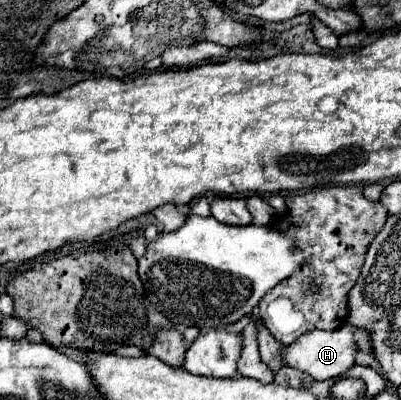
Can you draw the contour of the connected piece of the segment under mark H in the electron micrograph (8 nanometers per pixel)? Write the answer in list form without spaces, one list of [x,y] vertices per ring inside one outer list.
[[[341,326],[331,332],[325,332],[325,330],[305,332],[293,344],[281,348],[281,358],[285,366],[297,368],[313,376],[315,380],[331,380],[331,378],[343,376],[355,364],[355,356],[357,356],[357,346],[355,346],[353,332],[349,326]]]

